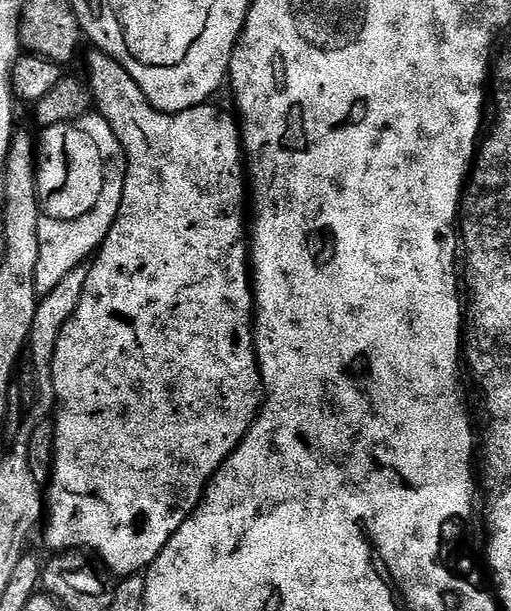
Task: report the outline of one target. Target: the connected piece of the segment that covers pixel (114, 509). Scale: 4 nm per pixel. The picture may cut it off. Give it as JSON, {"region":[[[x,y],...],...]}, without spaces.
{"region":[[[97,48],[91,51],[86,58],[85,77],[94,94],[97,113],[110,125],[126,153],[126,183],[116,220],[89,263],[83,298],[56,341],[52,359],[52,382],[55,384],[57,402],[56,417],[52,422],[54,464],[50,467],[48,485],[44,490],[44,530],[46,526],[46,542],[51,546],[51,551],[95,550],[102,557],[101,565],[111,575],[129,576],[151,566],[180,524],[184,524],[186,517],[202,503],[210,478],[242,443],[251,424],[258,418],[264,391],[262,372],[258,367],[258,351],[254,346],[256,311],[248,245],[248,170],[244,165],[242,131],[235,115],[231,111],[230,115],[215,104],[188,108],[179,114],[165,114],[147,100],[140,84],[132,80],[130,73],[111,54]]]}

